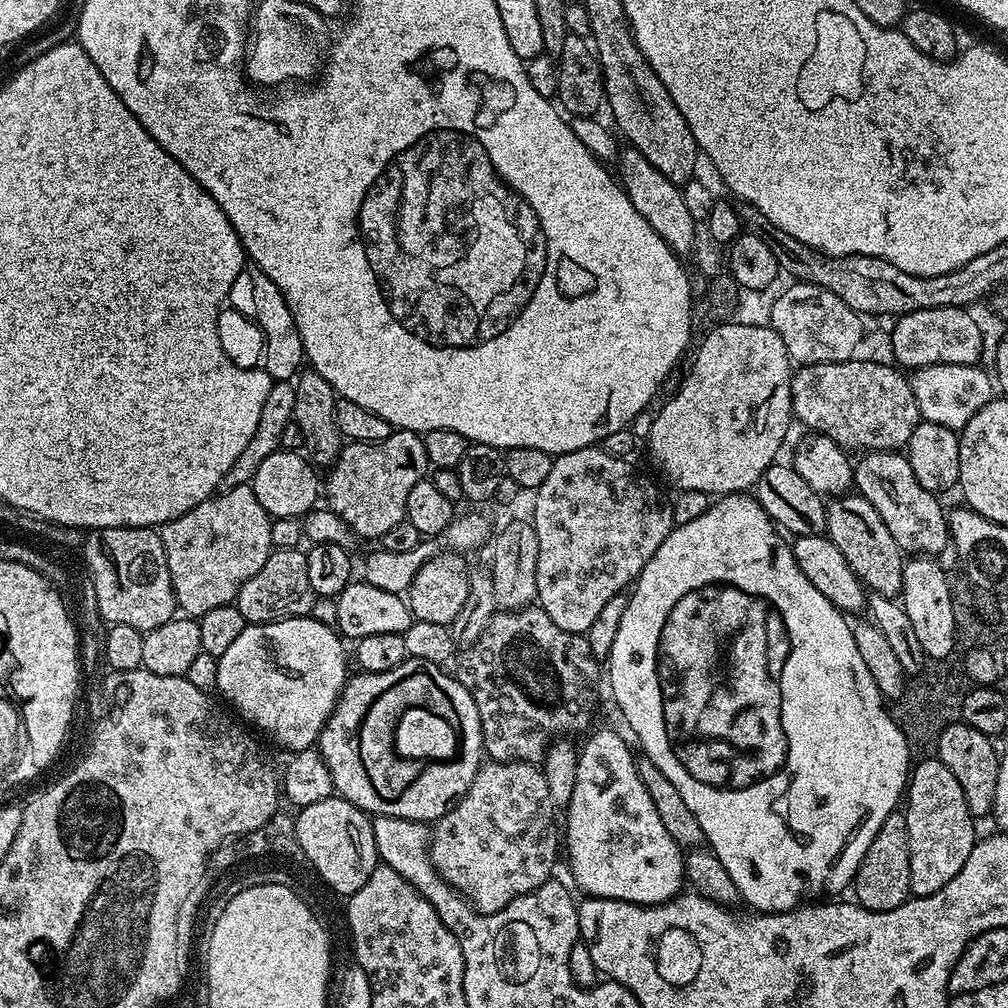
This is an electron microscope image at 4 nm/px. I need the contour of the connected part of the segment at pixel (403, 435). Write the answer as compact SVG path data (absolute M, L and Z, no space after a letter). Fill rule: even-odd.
M393 430L390 438L386 438L382 442L374 442L373 444L345 443L327 469L327 472L329 471L328 481L326 479L323 481L322 492L325 497L328 495L327 507L331 508L343 524L350 526L350 530L356 537L364 539L365 536L368 540L374 539L375 536L376 539L382 538L386 534L386 530L394 530L394 526L398 526L404 521L406 518L406 497L418 481L425 479L429 468L423 439L414 432Z

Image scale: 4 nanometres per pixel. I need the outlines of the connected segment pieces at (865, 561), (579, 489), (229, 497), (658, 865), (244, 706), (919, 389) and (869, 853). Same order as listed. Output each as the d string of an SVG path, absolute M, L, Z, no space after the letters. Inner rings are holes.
M859 494L851 495L827 501L826 535L834 542L834 546L838 546L838 550L842 550L856 577L863 581L871 593L877 596L899 597L904 591L905 553L900 551L898 542L894 542L890 530L886 530L886 522L882 522L878 510L870 506L868 499Z
M600 446L562 452L553 459L550 475L538 490L540 517L534 520L540 543L536 600L539 607L550 614L554 626L562 626L562 630L567 632L587 633L590 622L598 618L602 606L635 581L646 562L654 558L654 550L658 550L658 546L662 546L672 533L671 507L660 497L655 482L635 472L628 463L627 459L611 456Z
M247 484L217 491L186 514L159 525L177 609L185 617L199 618L218 606L233 603L242 582L254 578L274 551L271 525L268 512Z
M604 728L601 732L594 733L585 742L584 748L582 744L576 761L578 770L574 778L574 790L566 806L566 852L568 848L568 864L572 867L572 876L576 879L577 886L584 891L583 895L631 904L664 904L681 895L685 887L683 884L686 884L685 853L675 838L666 834L666 826L662 826L662 818L658 818L658 810L654 810L654 802L650 802L646 786L642 786L642 778L638 778L637 757L632 756L627 742L618 733Z
M311 615L295 616L269 624L248 624L228 647L226 654L218 658L216 686L219 695L224 695L257 733L268 732L269 738L289 748L289 753L311 749L319 741L324 725L329 723L340 690L346 683L344 648L340 643L341 637L329 625L313 620Z
M931 364L911 373L914 402L918 402L921 421L929 420L953 430L964 428L966 422L994 396L994 380L974 364Z
M897 810L878 826L878 834L874 834L874 842L866 850L862 862L856 871L854 889L855 899L861 908L868 908L872 912L885 912L902 906L909 899L910 886L910 846L908 845L908 831L903 811Z

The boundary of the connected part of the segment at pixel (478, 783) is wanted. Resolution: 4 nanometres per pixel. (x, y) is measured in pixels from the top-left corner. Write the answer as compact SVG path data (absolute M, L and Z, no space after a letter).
M489 759L487 762L481 763L480 769L474 774L474 778L470 782L470 786L464 791L463 796L455 801L445 811L439 820L435 821L430 828L430 843L428 846L428 856L432 860L432 866L437 874L451 886L454 892L459 892L469 905L477 913L487 914L489 912L497 912L505 908L509 902L524 896L528 892L538 890L538 886L542 886L545 882L553 879L556 868L556 851L561 851L562 836L556 833L556 812L558 805L550 798L550 786L546 786L546 778L543 771L535 763L525 762L523 760L494 760Z

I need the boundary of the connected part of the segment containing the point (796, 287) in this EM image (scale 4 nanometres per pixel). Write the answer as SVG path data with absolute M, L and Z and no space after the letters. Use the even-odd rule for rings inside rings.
M808 281L794 282L775 302L769 325L783 340L793 363L832 364L853 357L864 334L863 317L846 306L836 294Z

